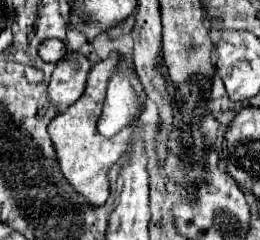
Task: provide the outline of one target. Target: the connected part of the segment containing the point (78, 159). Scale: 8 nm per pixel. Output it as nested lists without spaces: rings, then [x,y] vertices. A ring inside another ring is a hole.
[[[112,52],[108,60],[102,60],[100,64],[96,64],[86,80],[86,90],[84,94],[72,104],[68,106],[66,112],[60,112],[50,124],[48,124],[48,134],[56,152],[56,160],[60,164],[60,172],[64,176],[64,180],[68,180],[68,184],[74,188],[74,192],[78,196],[82,196],[86,200],[88,206],[102,206],[110,194],[110,186],[108,186],[108,170],[120,160],[120,156],[126,150],[126,144],[130,140],[130,130],[122,130],[120,134],[116,134],[114,138],[104,138],[98,130],[96,130],[96,122],[100,118],[102,112],[102,104],[104,96],[106,96],[106,82],[112,76],[112,72],[116,70],[118,64],[118,56]]]

